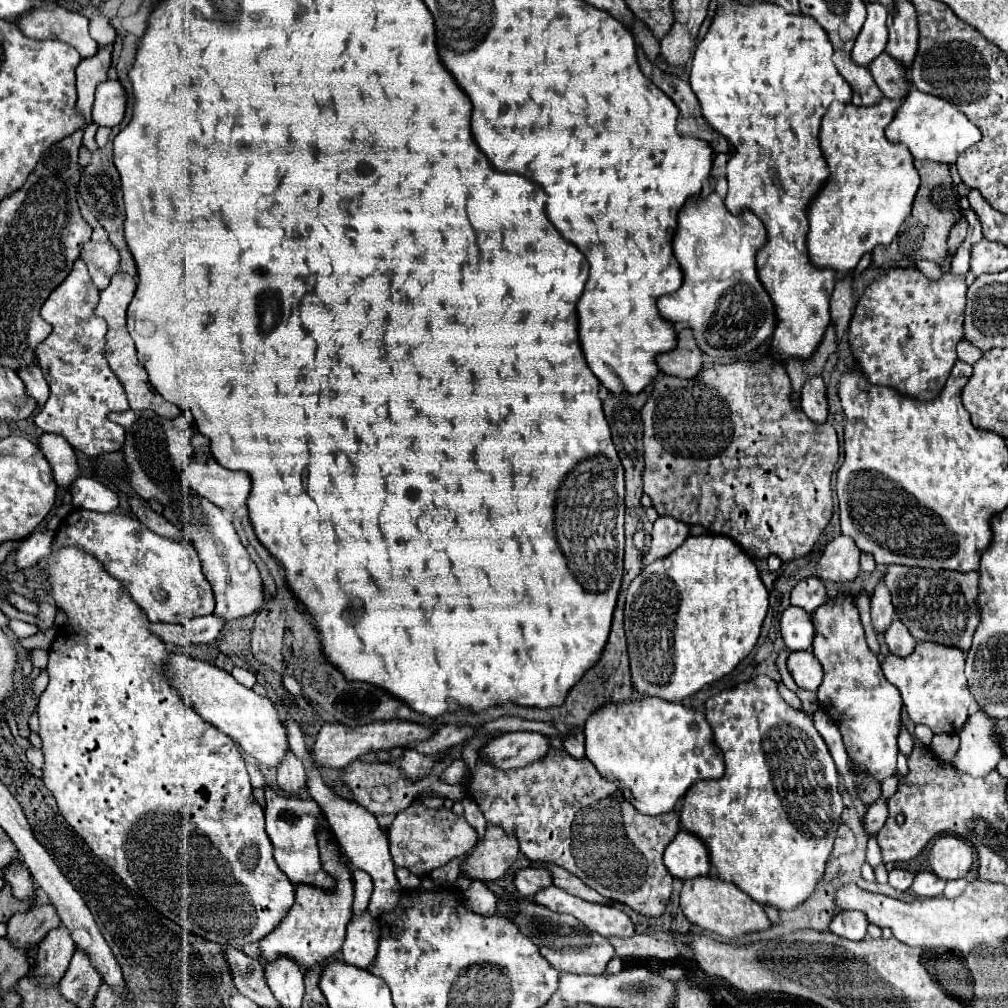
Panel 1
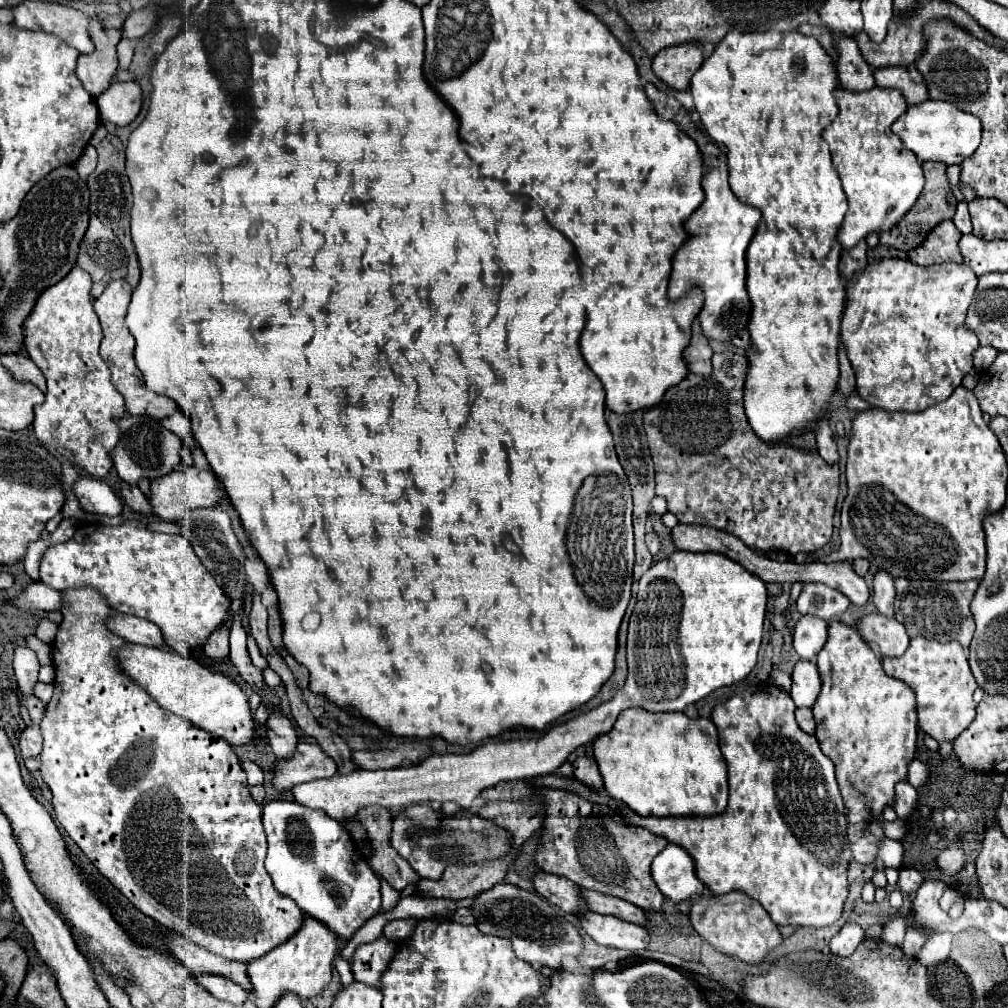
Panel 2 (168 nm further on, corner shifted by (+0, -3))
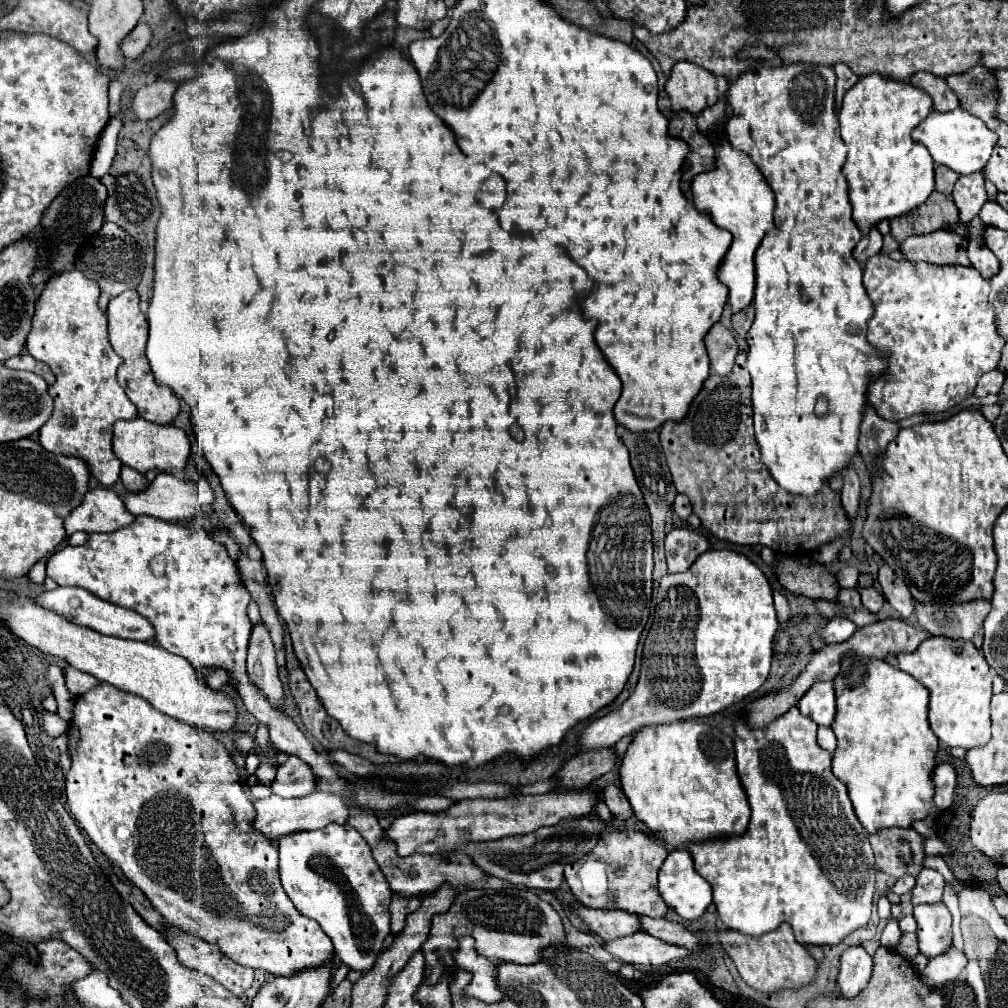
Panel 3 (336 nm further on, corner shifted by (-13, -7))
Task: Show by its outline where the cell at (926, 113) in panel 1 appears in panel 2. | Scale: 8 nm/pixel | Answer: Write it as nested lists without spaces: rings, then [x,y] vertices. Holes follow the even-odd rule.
[[[929,99],[913,105],[893,123],[891,129],[921,161],[941,161],[945,165],[961,165],[963,159],[971,157],[981,143],[981,121],[965,111],[959,111],[947,101]]]

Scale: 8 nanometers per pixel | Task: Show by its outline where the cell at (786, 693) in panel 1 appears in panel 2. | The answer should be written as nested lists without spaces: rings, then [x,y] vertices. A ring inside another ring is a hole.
[[[797,709],[795,715],[797,715],[797,723],[799,723],[799,727],[801,727],[805,733],[813,735],[813,733],[815,733],[815,719],[813,719],[811,709]]]

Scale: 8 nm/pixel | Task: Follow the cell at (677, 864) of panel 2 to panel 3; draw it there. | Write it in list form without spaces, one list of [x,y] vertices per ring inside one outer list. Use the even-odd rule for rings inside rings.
[[[686,849],[670,851],[658,875],[658,889],[662,899],[682,919],[702,917],[706,907],[712,903],[712,889],[696,873],[692,857]]]

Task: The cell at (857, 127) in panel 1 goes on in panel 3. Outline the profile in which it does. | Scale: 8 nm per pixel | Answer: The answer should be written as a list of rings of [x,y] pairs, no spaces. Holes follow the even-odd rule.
[[[880,75],[862,77],[846,95],[840,109],[840,133],[848,145],[848,157],[844,163],[844,177],[848,181],[848,195],[854,207],[854,221],[862,235],[868,235],[882,219],[894,219],[920,207],[934,191],[934,161],[928,149],[910,137],[910,131],[928,117],[932,111],[932,99],[926,91],[912,87],[910,83],[884,79]]]

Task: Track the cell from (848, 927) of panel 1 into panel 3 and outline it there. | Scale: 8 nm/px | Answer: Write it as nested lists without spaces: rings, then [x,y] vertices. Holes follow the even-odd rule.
[[[848,947],[840,959],[838,989],[846,997],[858,995],[872,975],[872,955],[862,947]]]

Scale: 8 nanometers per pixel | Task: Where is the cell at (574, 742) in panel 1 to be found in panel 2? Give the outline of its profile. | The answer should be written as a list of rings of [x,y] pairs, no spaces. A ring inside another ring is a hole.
[[[577,757],[573,763],[575,779],[579,779],[583,785],[587,785],[593,791],[603,791],[603,777],[595,765],[595,759],[591,757]]]

